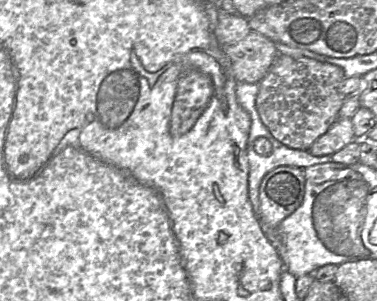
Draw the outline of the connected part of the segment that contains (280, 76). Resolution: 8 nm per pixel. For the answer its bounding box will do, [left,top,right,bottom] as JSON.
[256,54,345,151]

